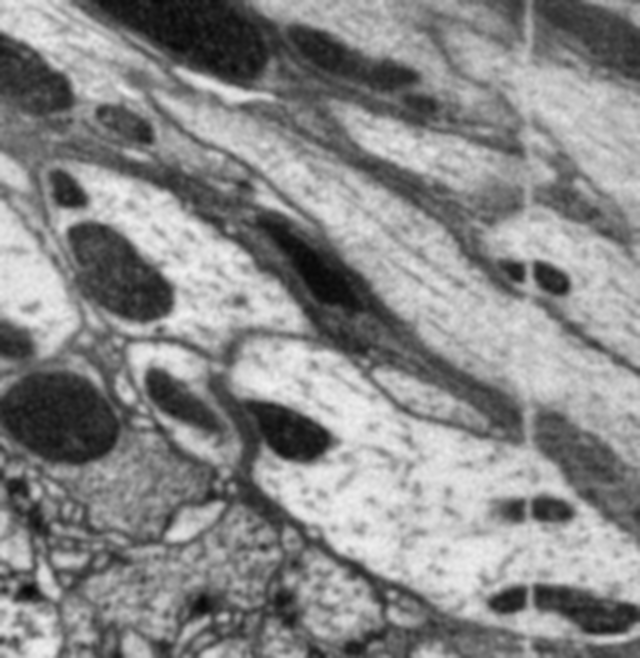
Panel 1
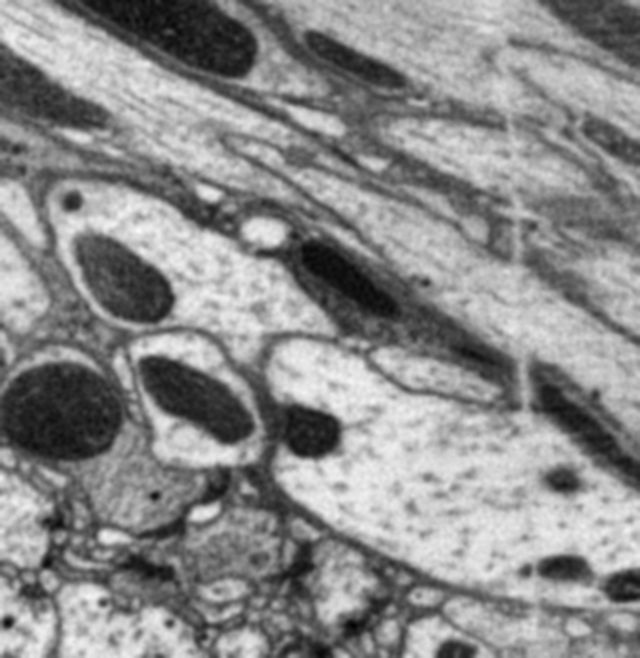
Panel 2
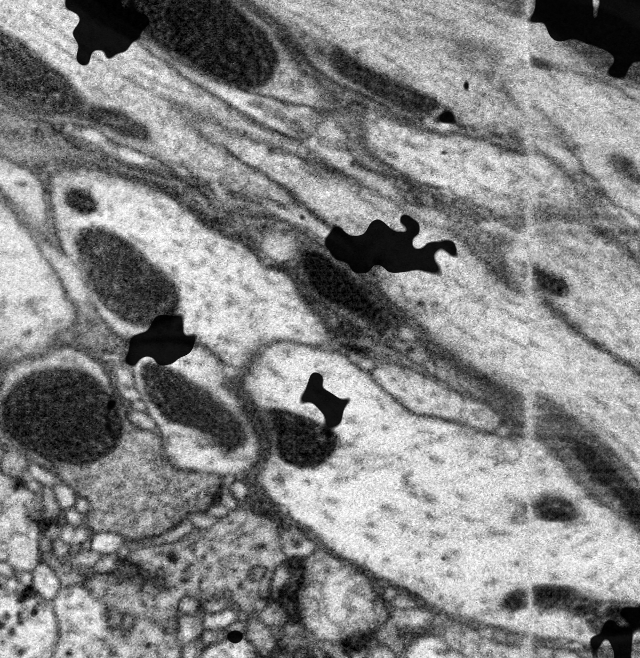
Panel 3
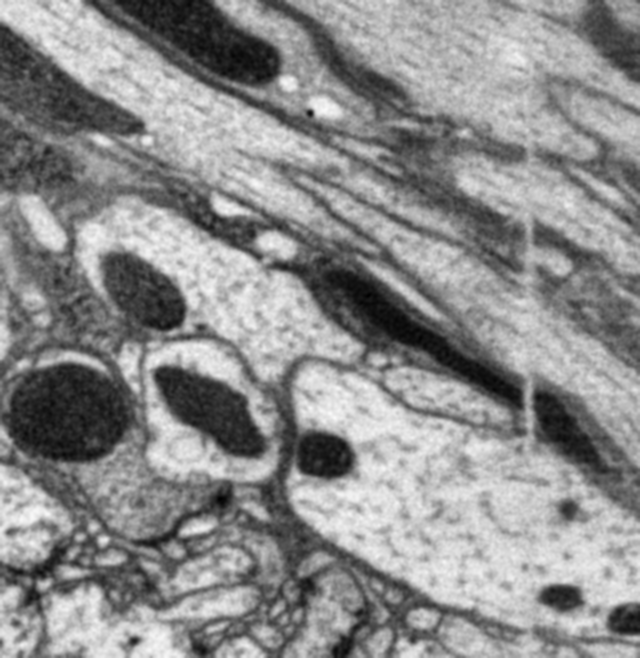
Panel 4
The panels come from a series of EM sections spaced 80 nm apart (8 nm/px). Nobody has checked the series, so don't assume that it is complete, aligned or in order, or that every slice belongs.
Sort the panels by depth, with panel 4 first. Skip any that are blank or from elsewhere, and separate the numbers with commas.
4, 2, 3, 1

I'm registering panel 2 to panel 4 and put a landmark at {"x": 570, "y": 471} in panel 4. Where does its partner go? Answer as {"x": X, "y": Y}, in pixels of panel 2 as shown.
{"x": 568, "y": 441}

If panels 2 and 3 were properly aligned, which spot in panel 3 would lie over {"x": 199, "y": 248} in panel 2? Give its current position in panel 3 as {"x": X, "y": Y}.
{"x": 212, "y": 258}

